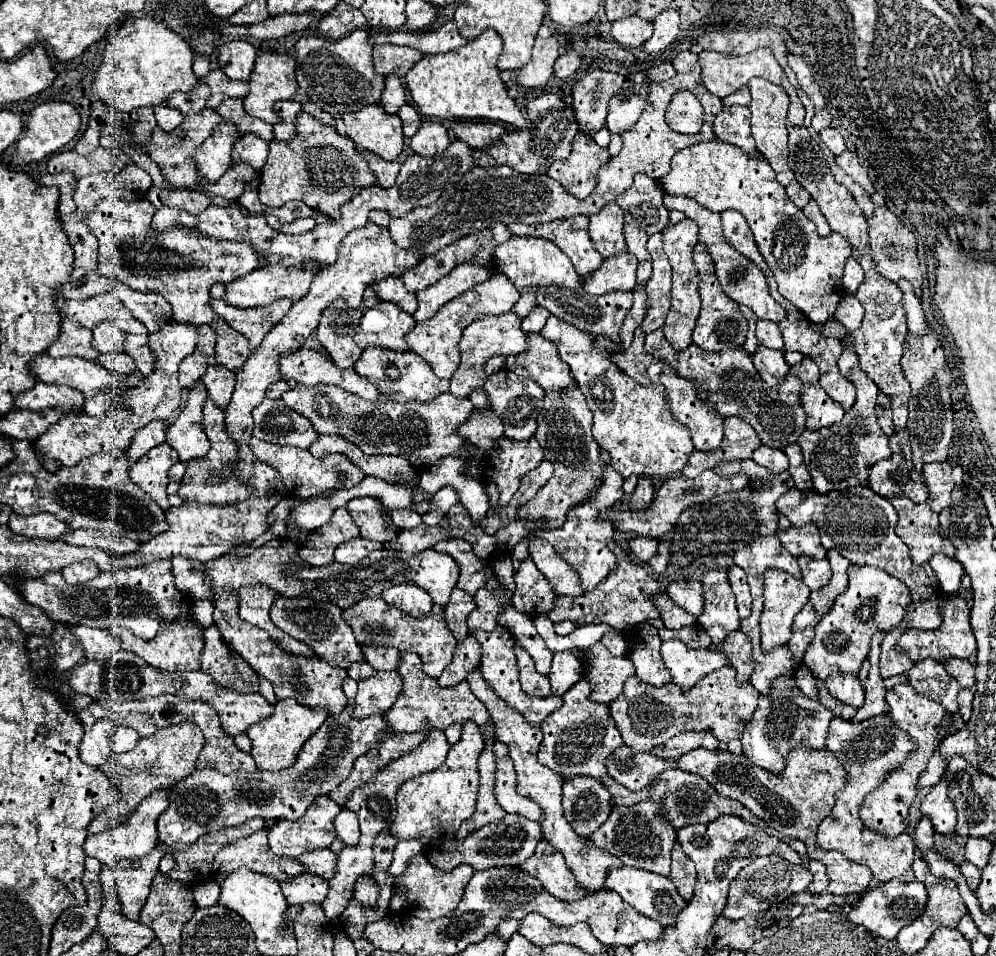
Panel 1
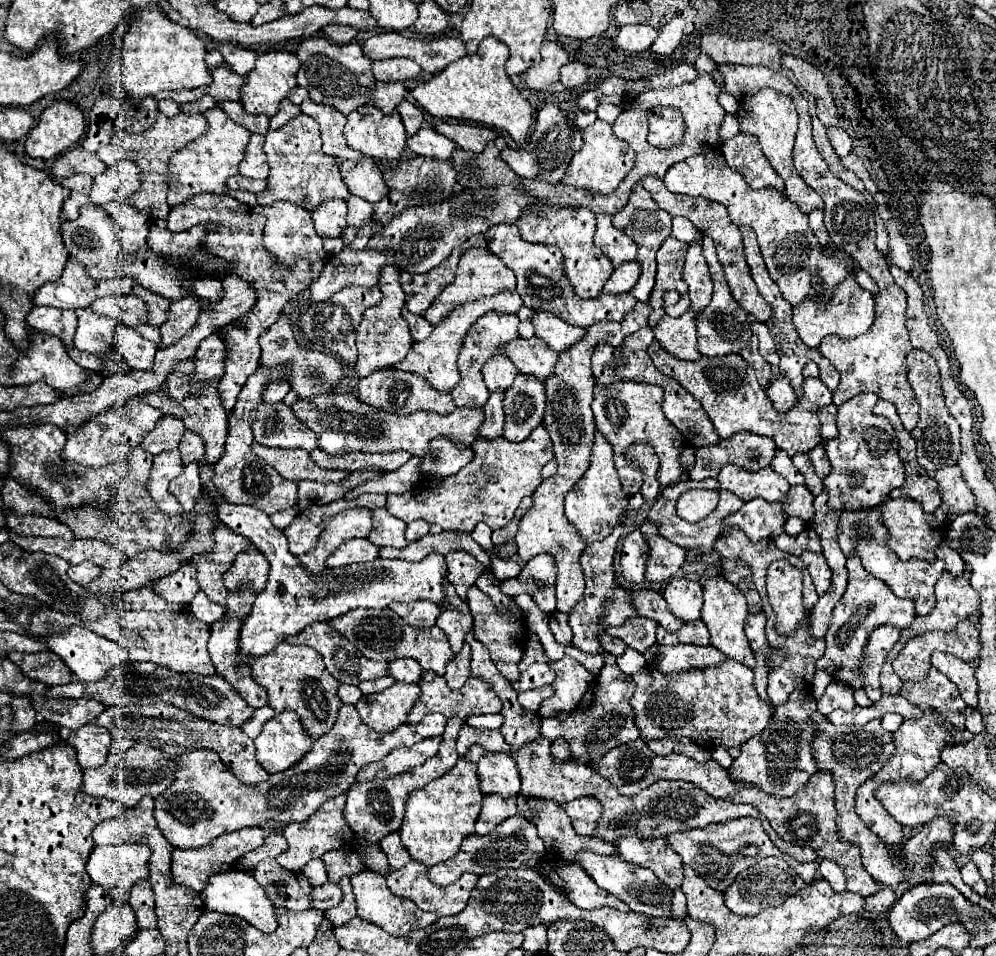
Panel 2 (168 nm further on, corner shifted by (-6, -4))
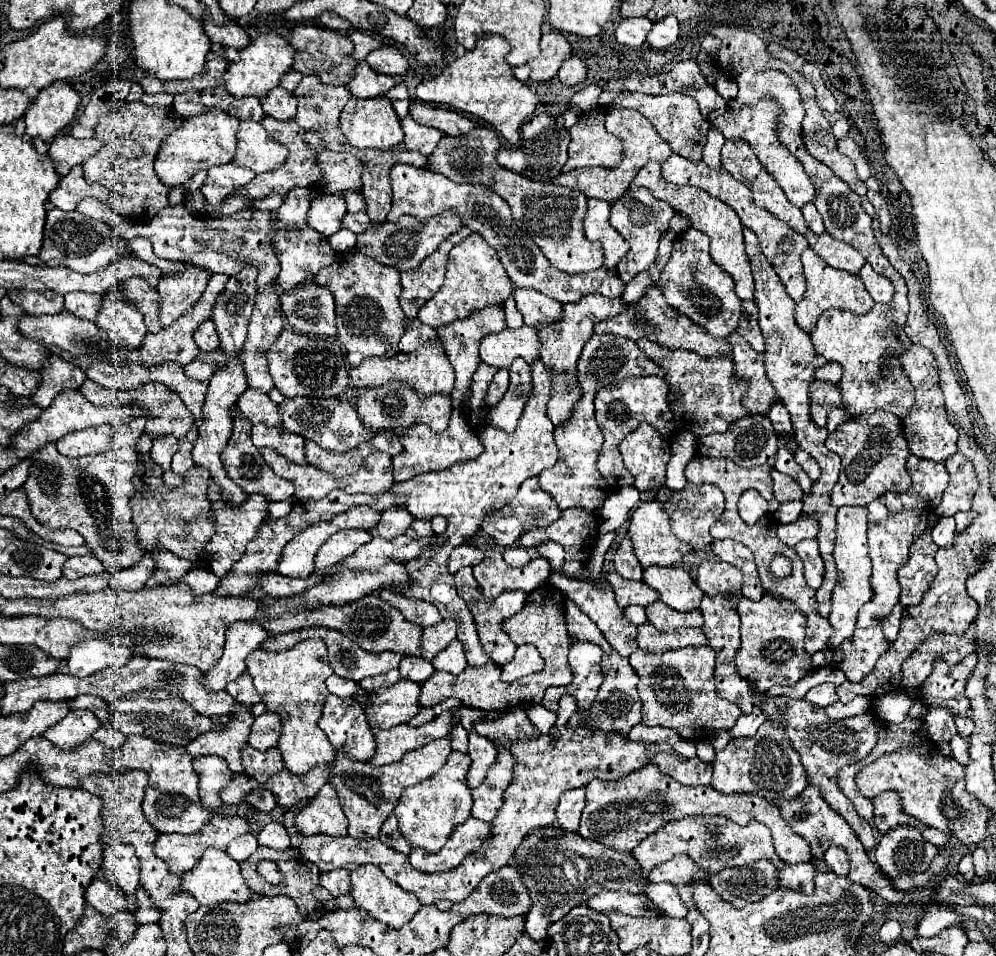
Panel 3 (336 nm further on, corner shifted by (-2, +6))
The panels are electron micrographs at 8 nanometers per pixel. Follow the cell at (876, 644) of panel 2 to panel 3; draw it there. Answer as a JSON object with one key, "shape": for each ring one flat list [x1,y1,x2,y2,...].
{"shape":[[877,498,875,502,867,504,869,510,869,556,873,562,873,576,871,586,875,590,871,602,859,610,857,626,853,638,843,642,843,646,835,648,835,662,833,666,839,666,839,670,845,672,849,682,861,682,875,666,877,658,889,648,889,640,883,634,883,620,891,614,893,606,899,602,899,582,897,582,897,568,907,562,909,546,927,532,927,512,925,510,903,510,903,512,889,512,883,498]]}

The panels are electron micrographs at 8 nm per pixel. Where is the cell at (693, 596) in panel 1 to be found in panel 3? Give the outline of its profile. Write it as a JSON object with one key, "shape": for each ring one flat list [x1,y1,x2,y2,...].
{"shape":[[651,566,643,570,643,582,661,594,661,600,677,612,691,612,699,608,703,592,683,568]]}

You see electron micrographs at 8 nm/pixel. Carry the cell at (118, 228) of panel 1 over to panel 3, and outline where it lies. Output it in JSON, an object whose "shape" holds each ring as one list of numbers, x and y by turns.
{"shape":[[49,210,45,222,45,238,43,250,35,258,25,258,27,264,33,266,67,266,81,274,91,274,107,268,115,258,127,254,125,240,119,238,109,224,85,216,81,212,63,212,63,210]]}

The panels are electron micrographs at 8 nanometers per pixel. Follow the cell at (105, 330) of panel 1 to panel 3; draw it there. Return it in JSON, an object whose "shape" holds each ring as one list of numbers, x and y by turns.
{"shape":[[71,292,65,296,65,308,75,314,77,318,95,320,103,304,101,294,83,294,83,292]]}

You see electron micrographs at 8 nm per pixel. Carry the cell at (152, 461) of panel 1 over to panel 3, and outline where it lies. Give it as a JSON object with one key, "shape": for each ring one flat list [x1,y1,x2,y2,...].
{"shape":[[163,436,163,438,155,438,153,440,153,448,151,448,151,458,155,460,155,464,159,464,163,468,163,472,171,470,171,458,177,450,177,438,171,436]]}

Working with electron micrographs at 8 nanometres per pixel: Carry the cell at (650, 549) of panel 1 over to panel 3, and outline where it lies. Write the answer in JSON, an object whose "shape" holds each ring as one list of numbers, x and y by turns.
{"shape":[[625,536,619,544,619,548,615,550,615,570,617,574,621,574,623,578,629,578,629,580,641,580,643,576,643,568,639,564,639,560,635,558,635,552,633,552,633,544,629,540,629,536]]}

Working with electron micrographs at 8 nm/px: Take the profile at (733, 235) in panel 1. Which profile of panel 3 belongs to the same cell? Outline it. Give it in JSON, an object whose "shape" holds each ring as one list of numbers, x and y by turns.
{"shape":[[743,228,743,234,745,234,745,248,747,248,747,256,749,256,749,262,751,262,751,268,753,268,753,276,755,276,755,304,759,306,759,326,763,330,763,338,765,338,765,370,767,370,767,378,771,380,771,384,775,386,775,392,777,392,777,398,787,406,789,414,791,414,791,422,793,424,793,430,795,430,795,442,799,444,801,450,809,452,817,464,821,466,821,478,813,482,813,488,811,488,811,494,807,494,803,498,803,514,805,516,811,516,815,518,821,526,819,526,819,534,817,534,817,540,819,540,819,552,821,552,821,558,825,562,825,580,821,584,821,588,817,590,817,606,819,606,819,614,823,618,829,616,829,610,831,610,831,592,835,588,835,582,837,582,837,568,835,568,835,562,833,562,833,546,835,546,835,530,837,530,837,522,835,522,835,514,837,514,837,508,831,506,831,500,829,500,829,494,837,482,837,476,839,476,839,466,841,466,841,458,827,450,825,446,825,440,827,440,827,430,821,430,813,424,810,415,810,398,809,398,809,382,813,382,813,370,815,368,821,368,827,364,827,360,815,352,813,344,811,344,811,338,807,332,799,330,799,326,795,324,795,318,793,318,793,308,795,308,795,302,791,300,791,296,785,292,785,286,781,284,779,276,773,272,771,264,765,260,765,256,761,254,761,248,759,248,759,242,757,242,757,236,749,230,749,228]]}

